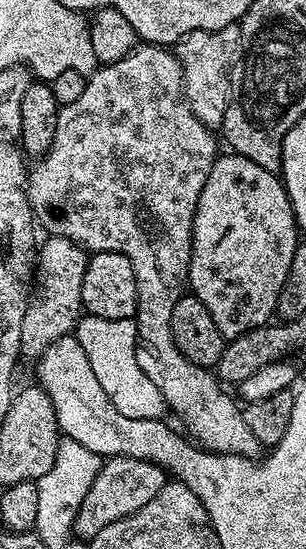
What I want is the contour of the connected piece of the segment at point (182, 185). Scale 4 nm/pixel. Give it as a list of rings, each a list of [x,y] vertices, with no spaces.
[[[142,43],[131,49],[130,53],[124,55],[118,62],[103,64],[101,67],[96,68],[88,77],[86,86],[84,87],[84,95],[80,95],[80,99],[76,99],[76,103],[68,103],[59,108],[58,122],[56,123],[56,139],[52,139],[52,147],[47,153],[41,154],[35,160],[38,162],[35,163],[34,167],[32,165],[32,168],[29,170],[26,179],[27,199],[30,200],[33,220],[39,226],[42,224],[47,229],[45,231],[47,234],[63,237],[69,241],[75,241],[91,254],[119,253],[120,255],[124,255],[132,263],[132,271],[136,271],[136,299],[138,300],[138,306],[133,315],[133,320],[136,322],[136,328],[138,330],[136,363],[140,367],[140,371],[144,371],[144,375],[148,375],[148,379],[152,379],[152,383],[156,383],[160,395],[164,395],[167,410],[171,414],[174,412],[182,420],[183,427],[181,426],[181,428],[203,450],[211,453],[235,453],[241,457],[257,458],[263,452],[264,446],[258,442],[256,435],[252,435],[248,423],[244,423],[244,415],[242,414],[239,402],[233,396],[230,398],[222,390],[225,389],[223,382],[219,381],[217,376],[209,368],[192,363],[182,354],[180,347],[176,347],[174,336],[172,335],[172,327],[170,326],[172,310],[176,308],[176,303],[188,289],[190,260],[192,259],[192,227],[194,226],[194,216],[196,215],[196,205],[200,199],[200,191],[204,191],[204,183],[208,179],[208,175],[212,171],[215,161],[220,156],[220,150],[218,150],[219,138],[216,136],[215,130],[209,125],[200,123],[200,119],[196,119],[196,115],[190,109],[190,106],[186,104],[185,100],[183,100],[183,97],[182,68],[180,67],[177,56],[169,48]]]

